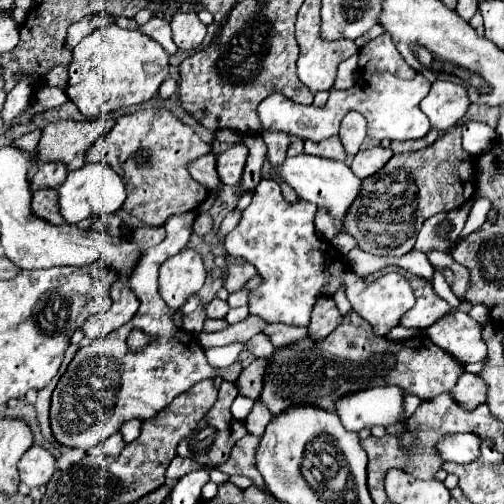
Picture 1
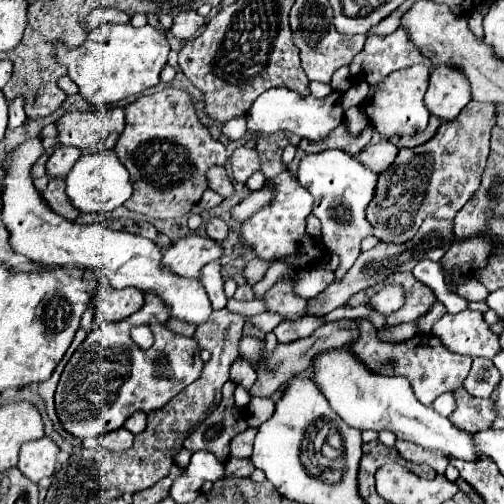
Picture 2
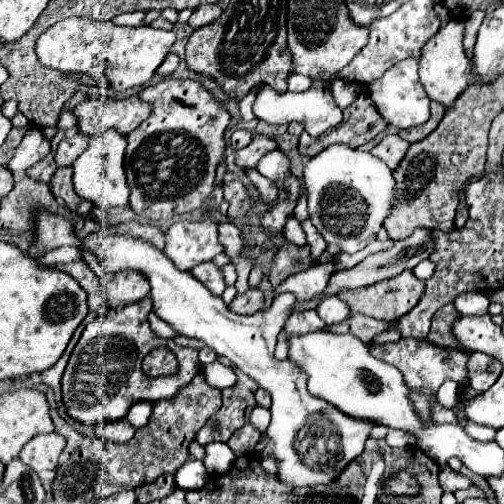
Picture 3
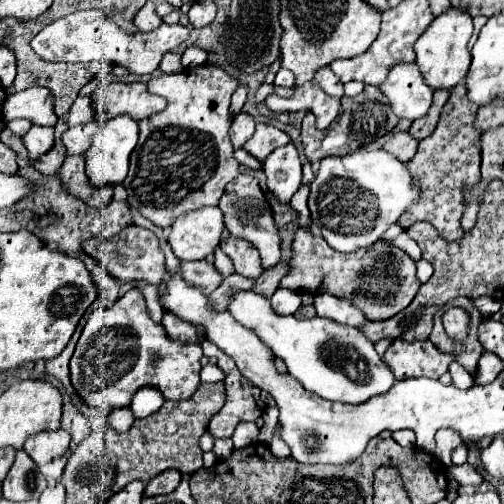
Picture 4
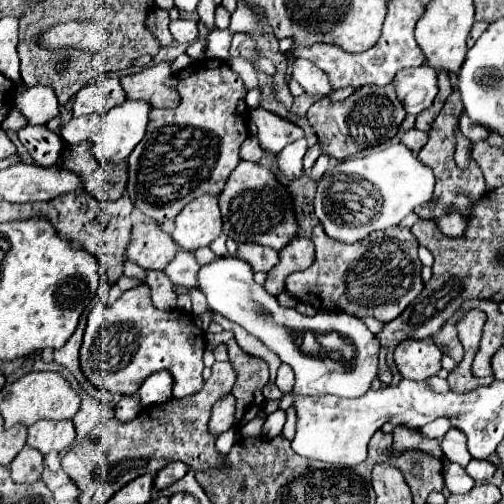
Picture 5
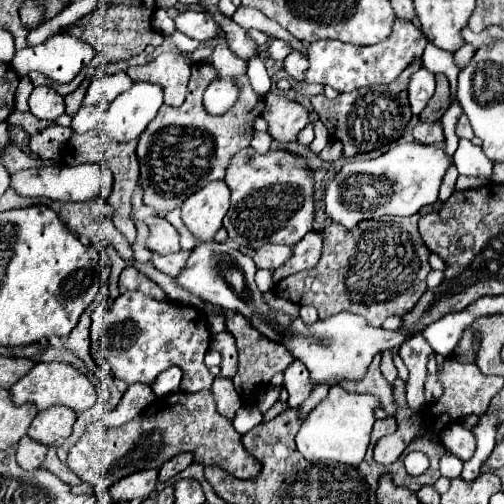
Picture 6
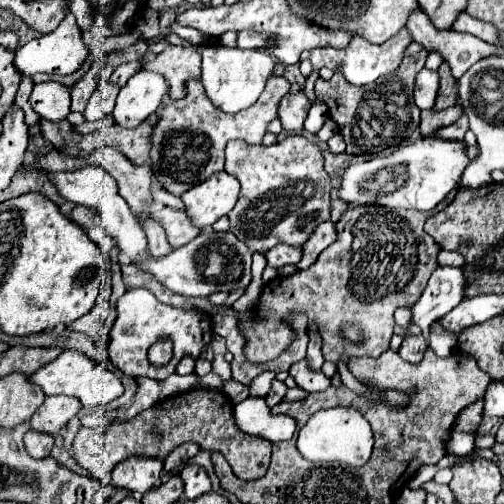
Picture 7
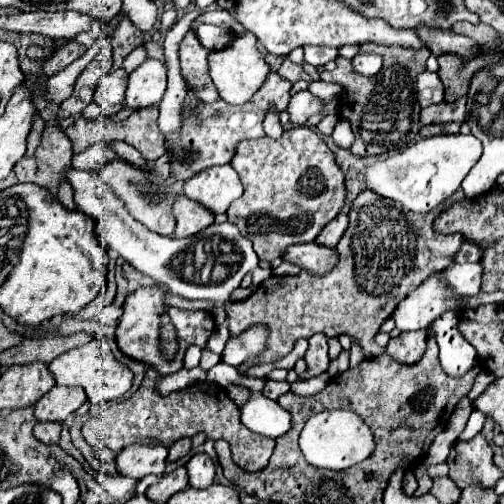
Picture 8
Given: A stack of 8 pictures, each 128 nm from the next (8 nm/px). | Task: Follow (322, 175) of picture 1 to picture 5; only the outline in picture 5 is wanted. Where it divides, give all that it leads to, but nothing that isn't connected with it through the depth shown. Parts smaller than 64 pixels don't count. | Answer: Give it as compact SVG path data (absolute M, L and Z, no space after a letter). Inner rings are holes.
M407 114L399 128L400 132L394 138L378 146L366 148L362 156L358 156L356 153L342 162L338 162L334 168L330 164L328 170L324 172L324 176L318 180L318 188L316 188L316 196L314 196L314 212L316 212L324 232L330 238L334 238L342 244L360 242L376 230L386 230L390 226L396 226L402 218L408 216L408 212L412 212L420 204L426 204L432 198L434 172L428 166L420 164L420 160L416 160L416 152L408 152L408 148L404 148L400 144L400 133L413 128L415 119L416 116Z

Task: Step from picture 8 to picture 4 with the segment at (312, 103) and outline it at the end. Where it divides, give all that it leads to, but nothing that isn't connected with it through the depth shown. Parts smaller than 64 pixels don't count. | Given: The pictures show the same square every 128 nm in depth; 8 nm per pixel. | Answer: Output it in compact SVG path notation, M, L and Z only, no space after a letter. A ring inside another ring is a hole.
M256 124L256 132L254 136L242 146L248 154L252 154L256 160L264 160L274 148L278 146L286 146L290 142L290 138L274 128L274 126L268 126L268 124Z

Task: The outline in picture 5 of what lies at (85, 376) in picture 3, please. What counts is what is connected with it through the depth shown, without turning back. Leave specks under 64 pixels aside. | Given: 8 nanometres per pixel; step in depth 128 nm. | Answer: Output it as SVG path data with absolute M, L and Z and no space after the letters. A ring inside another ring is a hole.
M138 284L126 290L112 306L102 308L104 322L94 334L94 344L82 344L80 348L80 368L88 382L98 390L110 394L134 396L140 384L154 372L168 370L172 374L172 396L186 398L196 394L202 380L202 354L206 348L204 332L194 324L192 314L180 310L162 312L152 306L150 288Z

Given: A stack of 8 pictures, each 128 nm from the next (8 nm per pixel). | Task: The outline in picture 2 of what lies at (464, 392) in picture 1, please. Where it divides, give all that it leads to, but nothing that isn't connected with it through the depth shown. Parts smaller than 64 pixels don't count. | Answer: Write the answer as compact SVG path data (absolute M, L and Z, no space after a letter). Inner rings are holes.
M476 358L462 386L470 396L490 398L498 382L500 382L500 372L494 368L494 364L486 358Z

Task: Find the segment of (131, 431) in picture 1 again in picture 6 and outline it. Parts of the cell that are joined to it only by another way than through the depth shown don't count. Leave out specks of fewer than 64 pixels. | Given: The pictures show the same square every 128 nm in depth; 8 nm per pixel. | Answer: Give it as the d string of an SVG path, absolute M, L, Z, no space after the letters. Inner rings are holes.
M172 366L172 368L158 374L158 378L152 384L152 392L156 396L176 392L176 390L180 390L180 380L182 380L182 370L178 366Z

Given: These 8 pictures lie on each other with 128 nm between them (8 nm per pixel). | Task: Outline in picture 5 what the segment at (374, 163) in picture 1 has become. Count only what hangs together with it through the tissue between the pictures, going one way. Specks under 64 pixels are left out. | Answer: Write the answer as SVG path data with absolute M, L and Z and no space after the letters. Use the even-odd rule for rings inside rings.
M412 128L412 130L408 130L406 134L402 134L400 144L408 146L412 152L418 152L418 150L426 144L426 140L428 140L428 134L426 134L426 132L420 132L420 130Z

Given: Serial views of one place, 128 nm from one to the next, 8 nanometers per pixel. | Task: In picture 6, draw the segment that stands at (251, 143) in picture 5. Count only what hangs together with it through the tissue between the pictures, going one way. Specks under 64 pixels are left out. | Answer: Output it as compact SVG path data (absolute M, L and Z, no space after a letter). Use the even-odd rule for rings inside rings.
M256 132L250 146L252 146L258 154L266 154L266 152L270 150L270 142L272 142L272 138L270 138L266 132Z

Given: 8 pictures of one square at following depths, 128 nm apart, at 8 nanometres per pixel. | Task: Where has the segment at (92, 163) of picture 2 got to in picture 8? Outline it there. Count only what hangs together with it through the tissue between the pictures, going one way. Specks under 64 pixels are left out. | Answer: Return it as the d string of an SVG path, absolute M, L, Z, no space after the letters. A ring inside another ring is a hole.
M148 58L128 76L128 88L124 96L126 108L148 108L162 100L166 90L166 64L162 60Z

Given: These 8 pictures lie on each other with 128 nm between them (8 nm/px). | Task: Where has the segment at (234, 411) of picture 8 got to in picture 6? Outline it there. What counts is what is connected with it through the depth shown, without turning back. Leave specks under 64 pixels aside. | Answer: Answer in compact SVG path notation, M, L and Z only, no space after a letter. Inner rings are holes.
M210 390L196 394L174 392L156 398L140 416L118 428L106 428L102 422L94 422L68 452L66 464L80 480L92 484L98 498L124 476L148 468L160 470L164 462L180 452L192 452L198 464L220 466L236 478L250 478L260 472L260 462L244 452L242 436L236 434L232 422L216 412Z

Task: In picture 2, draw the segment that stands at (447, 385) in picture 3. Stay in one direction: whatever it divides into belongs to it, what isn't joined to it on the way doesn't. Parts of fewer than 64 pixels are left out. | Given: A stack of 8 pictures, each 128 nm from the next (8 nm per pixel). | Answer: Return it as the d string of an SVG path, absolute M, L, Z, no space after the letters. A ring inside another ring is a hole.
M452 392L441 394L434 402L433 408L444 417L448 417L456 408L456 401Z

